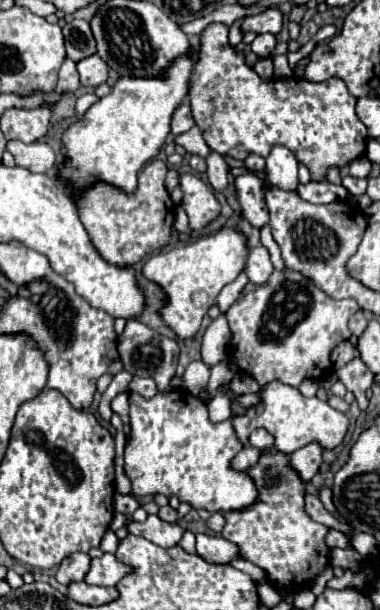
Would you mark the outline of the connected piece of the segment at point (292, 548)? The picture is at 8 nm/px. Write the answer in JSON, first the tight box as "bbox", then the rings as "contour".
{"bbox":[223,450,329,594],"contour":[[[265,450],[257,466],[247,470],[255,484],[259,486],[259,502],[249,506],[247,510],[227,512],[227,524],[223,528],[223,538],[235,542],[243,550],[243,558],[257,564],[267,572],[269,582],[281,590],[287,588],[293,594],[299,590],[311,588],[315,576],[319,576],[327,562],[327,544],[325,536],[329,532],[327,526],[313,522],[305,512],[305,486],[291,470],[289,458],[283,452]]]}

